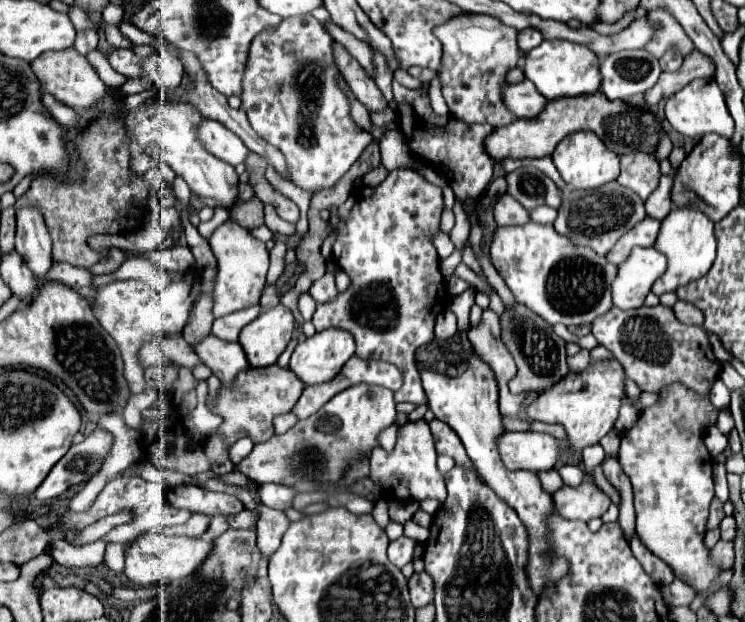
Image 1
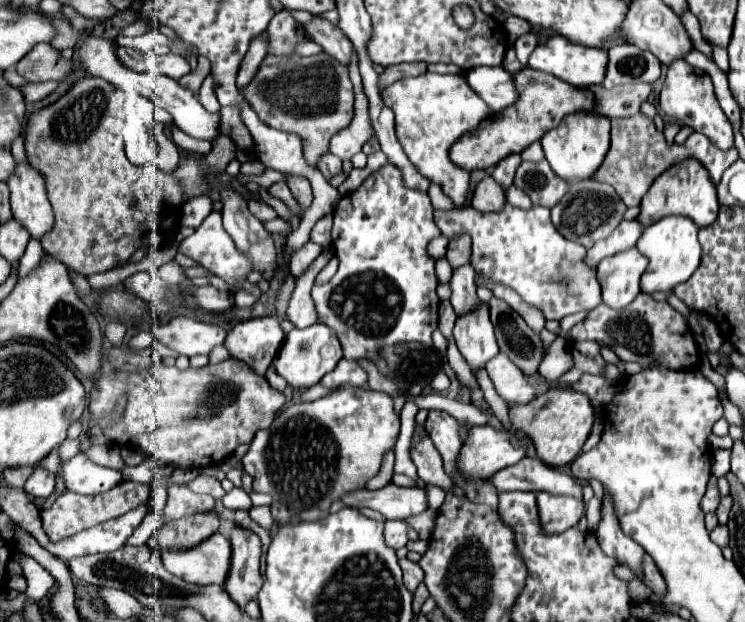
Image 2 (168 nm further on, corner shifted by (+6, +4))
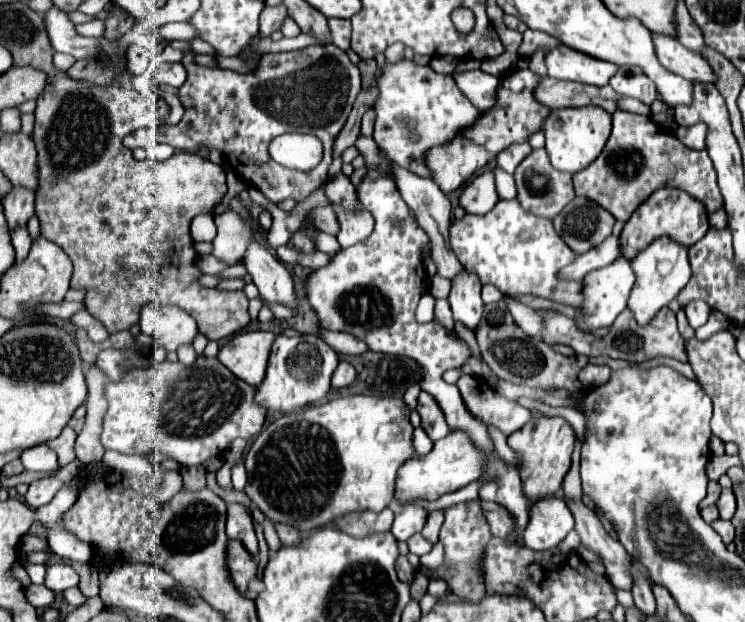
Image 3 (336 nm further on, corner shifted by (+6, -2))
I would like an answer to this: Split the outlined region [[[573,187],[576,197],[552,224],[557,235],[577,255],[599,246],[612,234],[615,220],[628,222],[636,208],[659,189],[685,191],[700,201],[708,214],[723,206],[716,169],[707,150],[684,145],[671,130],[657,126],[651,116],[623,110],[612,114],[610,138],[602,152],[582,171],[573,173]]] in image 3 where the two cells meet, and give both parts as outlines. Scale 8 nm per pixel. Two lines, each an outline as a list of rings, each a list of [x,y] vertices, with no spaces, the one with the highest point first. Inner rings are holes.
[[[623,110],[612,114],[610,138],[598,157],[582,171],[573,173],[576,196],[586,198],[612,214],[615,220],[628,222],[632,213],[659,189],[676,188],[704,205],[712,214],[721,210],[723,198],[717,173],[707,150],[692,149],[681,143],[671,130],[657,126],[651,116]]]
[[[576,196],[552,220],[552,224],[562,241],[581,255],[593,246],[599,246],[612,234],[615,218],[598,204]]]

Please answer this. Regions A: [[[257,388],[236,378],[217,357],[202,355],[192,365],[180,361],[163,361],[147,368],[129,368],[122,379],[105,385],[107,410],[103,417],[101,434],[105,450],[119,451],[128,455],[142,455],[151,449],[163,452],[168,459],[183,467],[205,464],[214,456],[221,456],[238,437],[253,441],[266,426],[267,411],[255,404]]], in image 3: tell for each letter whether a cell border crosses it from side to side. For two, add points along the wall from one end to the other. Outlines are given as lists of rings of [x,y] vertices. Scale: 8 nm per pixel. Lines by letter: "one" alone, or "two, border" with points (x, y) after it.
A: one

